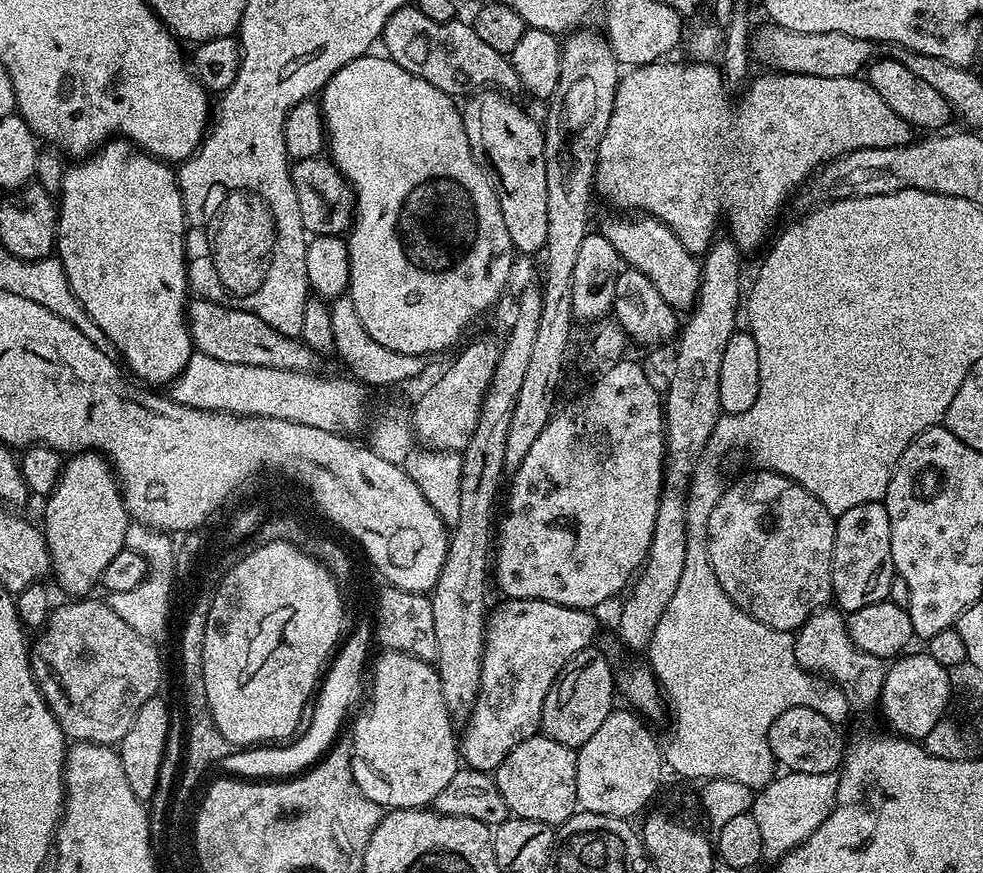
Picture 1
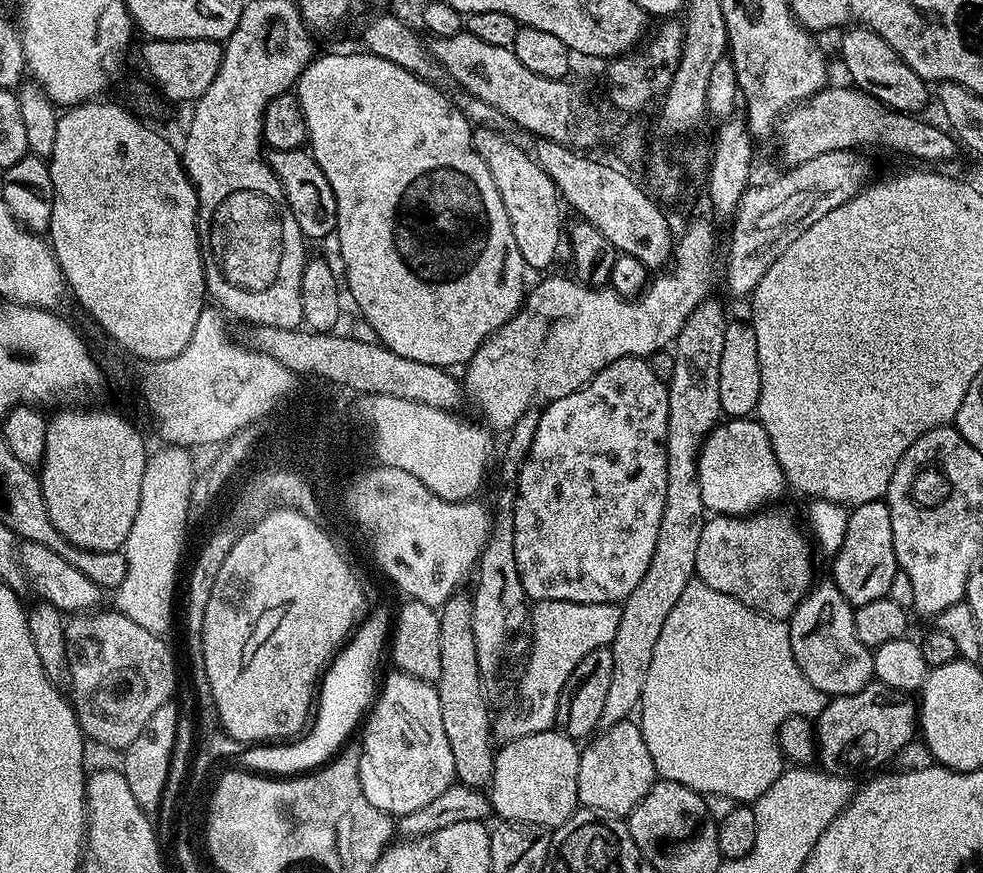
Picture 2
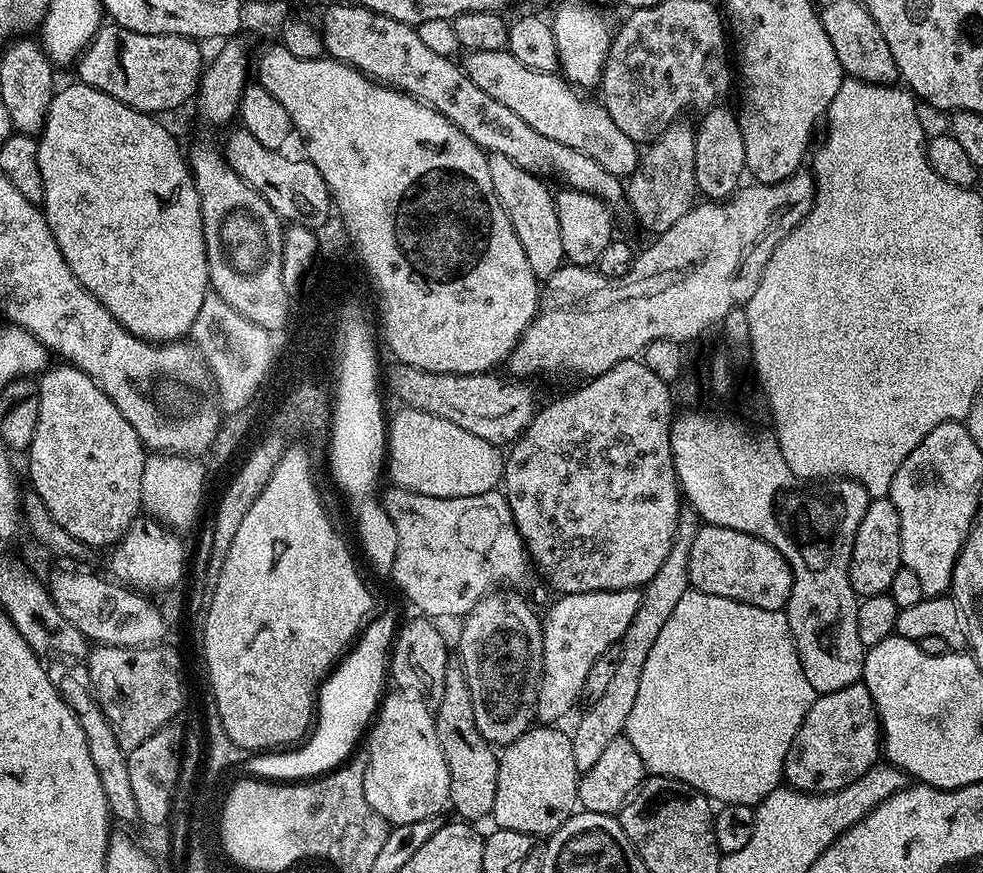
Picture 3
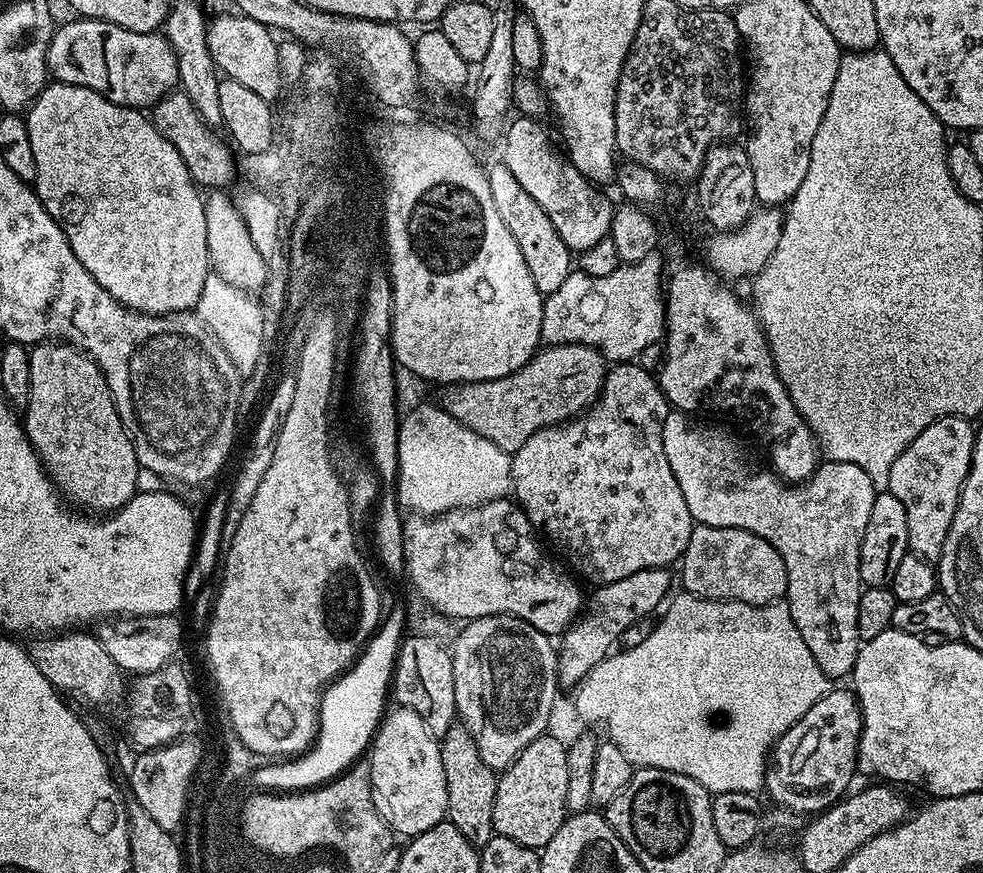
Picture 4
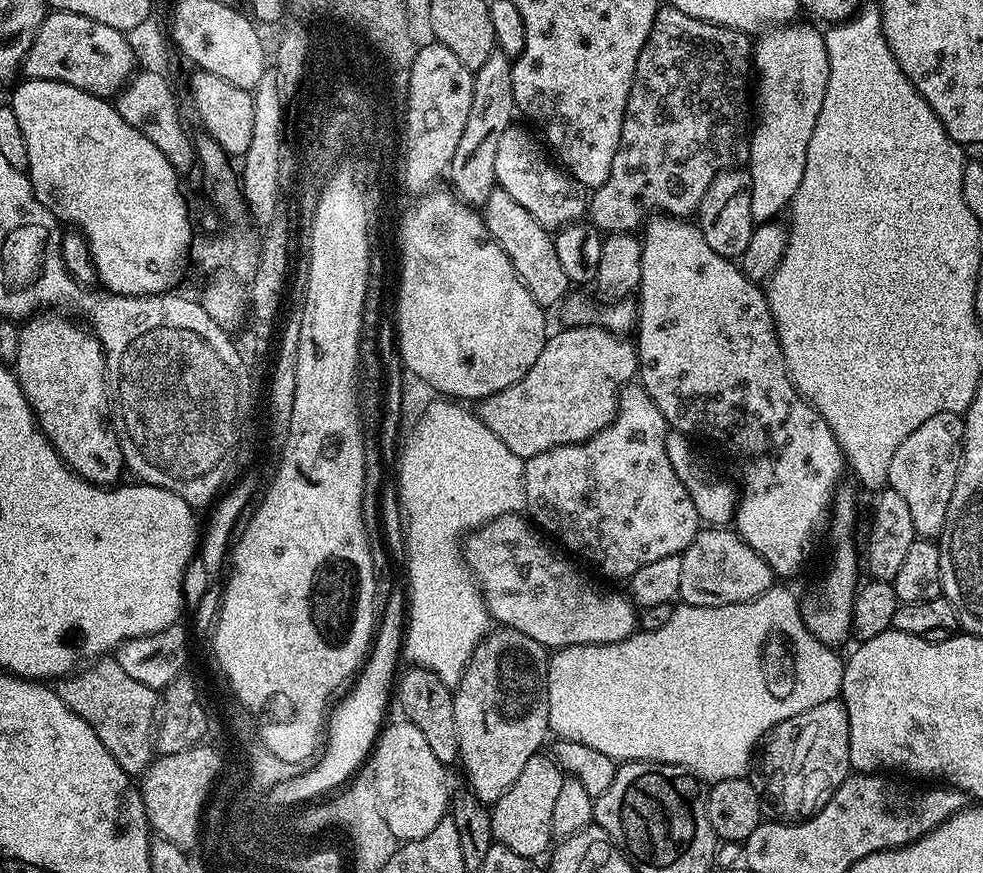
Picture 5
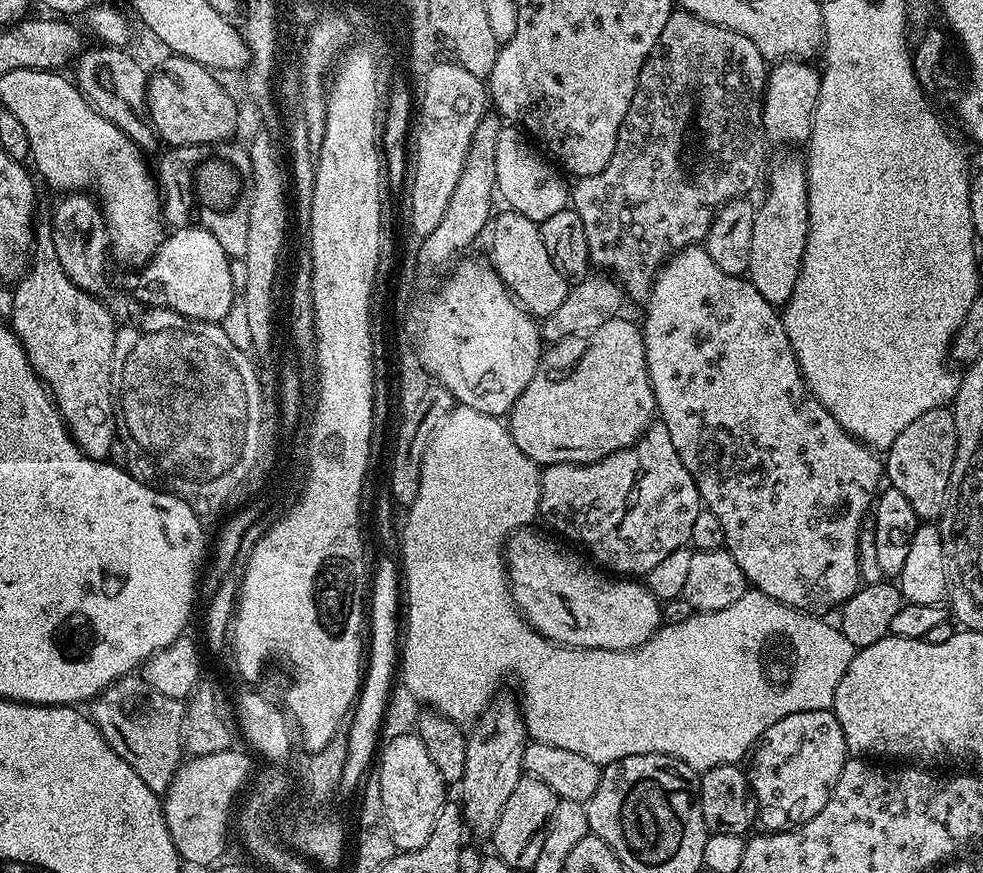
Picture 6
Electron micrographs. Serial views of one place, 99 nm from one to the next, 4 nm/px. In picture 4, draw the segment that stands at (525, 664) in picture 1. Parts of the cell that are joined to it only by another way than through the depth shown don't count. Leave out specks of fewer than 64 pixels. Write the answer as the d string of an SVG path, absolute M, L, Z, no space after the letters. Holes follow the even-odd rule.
M647 568L638 570L638 574L630 574L630 578L602 584L595 589L596 593L590 596L582 615L563 633L559 641L561 644L558 644L556 670L561 685L579 684L586 678L586 674L590 674L590 670L594 670L594 666L598 666L598 662L602 662L613 651L626 626L630 626L635 620L651 617L652 611L656 607L659 609L669 599L673 591L672 580L674 584L673 573L672 576L670 573L668 568Z

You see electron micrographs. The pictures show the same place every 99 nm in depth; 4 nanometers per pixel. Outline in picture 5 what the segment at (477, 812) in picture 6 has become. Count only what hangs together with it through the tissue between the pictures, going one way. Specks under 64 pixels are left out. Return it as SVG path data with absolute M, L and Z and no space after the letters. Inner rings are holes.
M496 626L480 641L464 666L460 683L452 692L454 706L454 726L460 747L459 763L464 764L464 776L472 795L484 806L495 804L510 786L514 778L522 774L526 762L541 751L544 739L550 736L548 726L548 661L549 649L544 648L534 638L513 628Z

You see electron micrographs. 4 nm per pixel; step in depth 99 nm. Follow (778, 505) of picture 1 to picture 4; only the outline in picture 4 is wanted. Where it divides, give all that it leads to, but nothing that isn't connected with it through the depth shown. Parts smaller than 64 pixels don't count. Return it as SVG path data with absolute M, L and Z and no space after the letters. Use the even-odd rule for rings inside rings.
M696 524L690 534L690 542L686 546L682 559L679 561L680 576L678 572L678 580L682 585L683 591L689 592L691 596L697 596L703 600L733 600L734 602L746 602L747 604L775 604L785 599L788 591L788 583L786 582L786 562L782 562L782 554L778 554L778 550L774 550L774 546L770 546L770 542L766 542L762 538L758 538L758 534L750 534L741 528L711 528L705 524Z

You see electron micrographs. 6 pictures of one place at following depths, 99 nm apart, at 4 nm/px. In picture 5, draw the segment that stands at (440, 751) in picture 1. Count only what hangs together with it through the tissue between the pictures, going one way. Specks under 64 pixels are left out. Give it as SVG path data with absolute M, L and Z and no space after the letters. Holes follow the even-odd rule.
M407 722L390 724L381 731L370 753L370 771L378 786L380 809L397 841L426 838L450 808L446 766L434 758L418 726Z

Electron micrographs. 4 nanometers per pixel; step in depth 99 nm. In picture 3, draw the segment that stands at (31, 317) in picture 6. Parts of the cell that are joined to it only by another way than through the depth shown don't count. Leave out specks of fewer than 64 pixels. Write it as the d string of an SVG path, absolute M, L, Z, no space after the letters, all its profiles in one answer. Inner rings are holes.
M67 362L49 367L39 377L38 420L30 442L28 476L32 479L31 491L44 500L46 510L74 538L78 538L89 549L107 549L115 545L127 534L130 525L141 515L142 472L146 449L138 438L138 430L122 418L118 406L100 389L94 378L90 378L81 368L73 368Z

